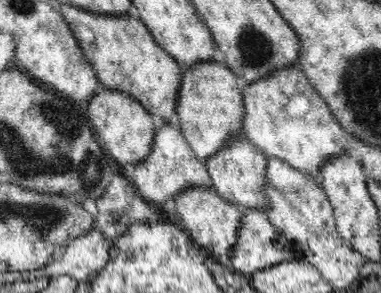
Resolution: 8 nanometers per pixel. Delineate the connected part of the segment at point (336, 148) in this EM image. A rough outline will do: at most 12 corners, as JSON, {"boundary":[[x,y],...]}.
{"boundary":[[299,64],[242,81],[244,136],[322,183],[349,135]]}

